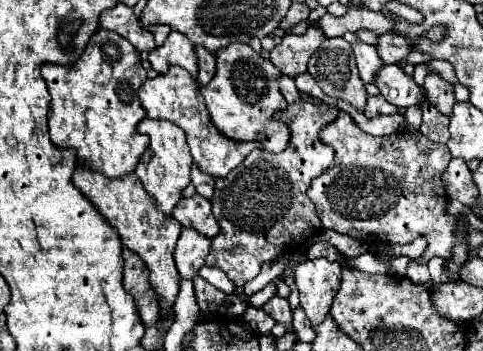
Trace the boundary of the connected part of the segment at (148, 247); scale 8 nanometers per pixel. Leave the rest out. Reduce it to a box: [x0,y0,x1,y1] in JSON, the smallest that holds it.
[73,165,181,319]

